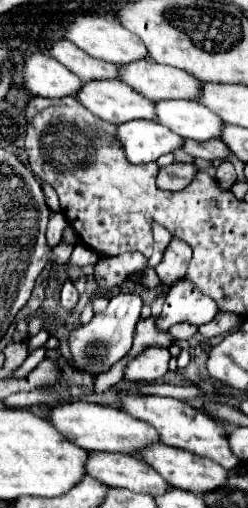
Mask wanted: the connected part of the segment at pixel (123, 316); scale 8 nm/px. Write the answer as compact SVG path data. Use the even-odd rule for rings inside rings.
M121 292L109 300L109 306L95 314L93 320L85 326L79 326L69 332L69 350L71 350L71 364L79 372L87 372L91 376L107 372L115 362L119 362L123 356L129 354L133 344L133 332L135 324L141 314L141 298L137 294ZM111 314L111 316L109 316Z

